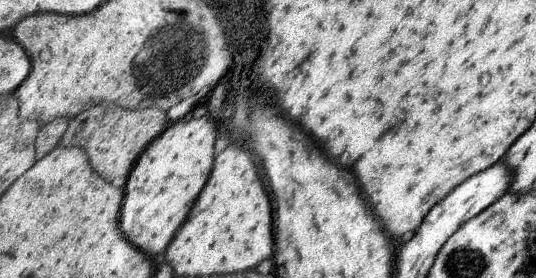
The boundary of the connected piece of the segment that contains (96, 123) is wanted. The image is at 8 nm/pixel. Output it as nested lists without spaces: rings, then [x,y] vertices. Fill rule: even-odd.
[[[99,103],[72,118],[63,147],[80,147],[91,158],[92,167],[107,180],[124,180],[135,167],[139,154],[169,126],[166,112],[158,107],[125,109],[115,103]]]

